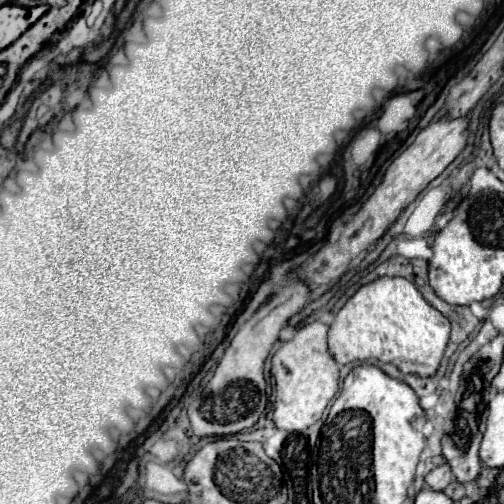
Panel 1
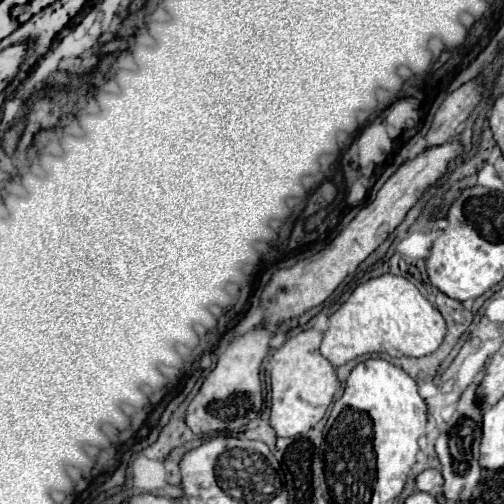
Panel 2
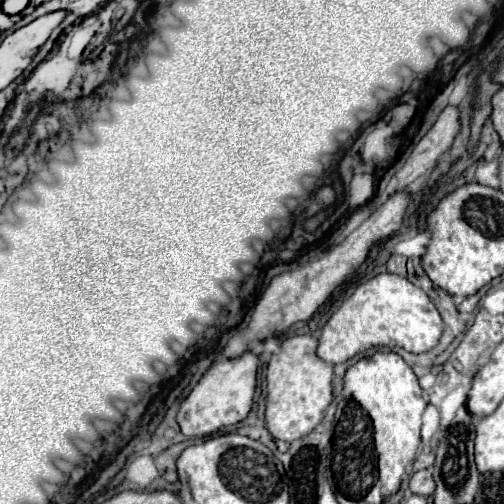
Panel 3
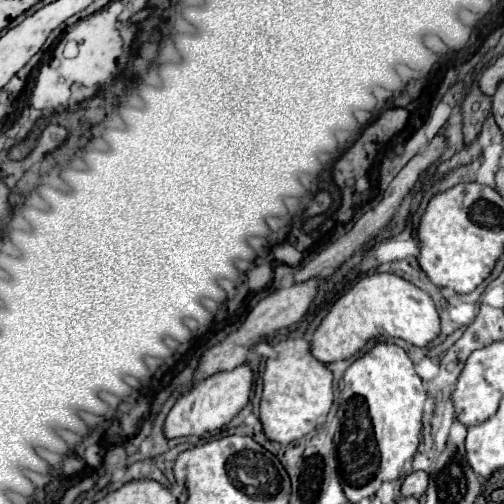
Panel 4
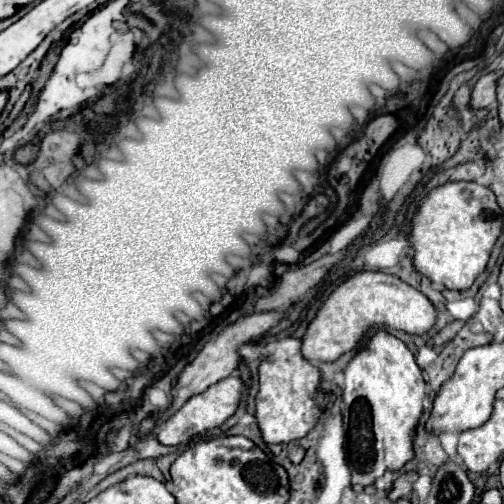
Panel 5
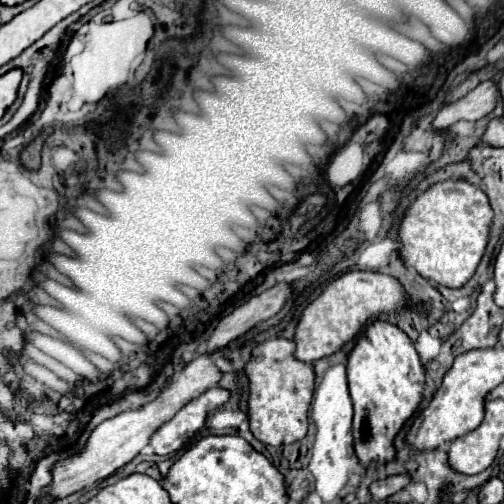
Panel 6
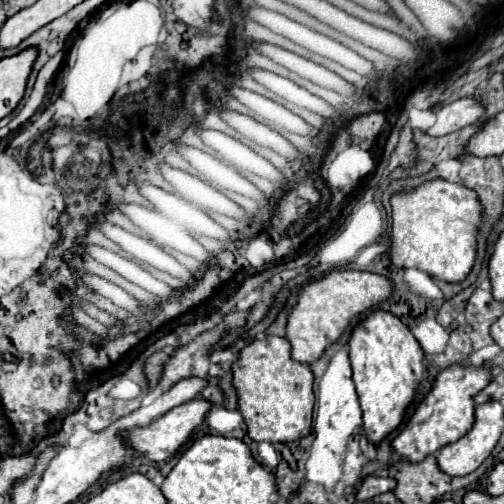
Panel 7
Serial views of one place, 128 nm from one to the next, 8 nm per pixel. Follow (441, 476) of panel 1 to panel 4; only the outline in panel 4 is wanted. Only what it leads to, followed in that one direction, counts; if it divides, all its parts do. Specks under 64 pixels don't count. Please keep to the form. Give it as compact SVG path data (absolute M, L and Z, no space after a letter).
M412 472L406 476L402 484L402 496L414 496L420 498L428 488L428 474L426 472Z

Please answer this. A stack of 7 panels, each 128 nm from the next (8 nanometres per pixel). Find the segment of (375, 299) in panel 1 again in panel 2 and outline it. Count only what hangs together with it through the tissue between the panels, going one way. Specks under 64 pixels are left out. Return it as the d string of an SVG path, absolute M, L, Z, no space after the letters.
M384 274L360 284L350 298L330 316L320 352L334 366L342 366L358 356L382 352L394 358L422 358L436 352L444 340L446 322L442 314L404 276Z

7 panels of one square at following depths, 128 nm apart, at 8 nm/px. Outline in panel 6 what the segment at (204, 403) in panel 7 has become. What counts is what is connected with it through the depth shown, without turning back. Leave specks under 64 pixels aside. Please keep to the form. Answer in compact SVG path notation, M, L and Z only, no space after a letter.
M210 388L202 396L188 402L170 422L166 422L162 428L158 428L150 444L154 446L156 454L172 454L178 452L206 422L208 414L220 406L224 406L230 400L230 390L226 388Z

